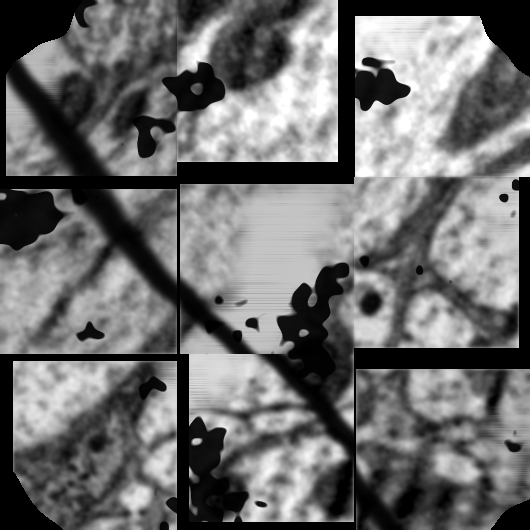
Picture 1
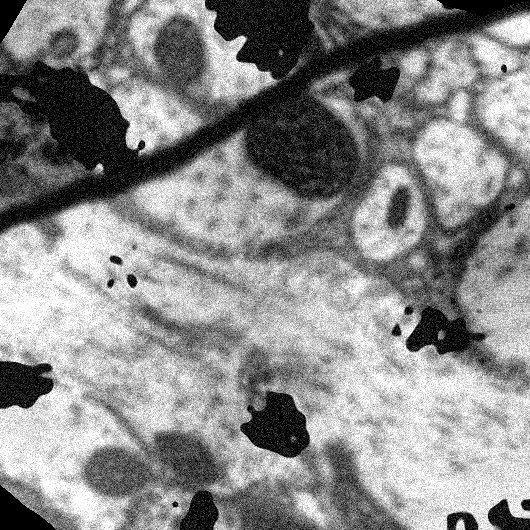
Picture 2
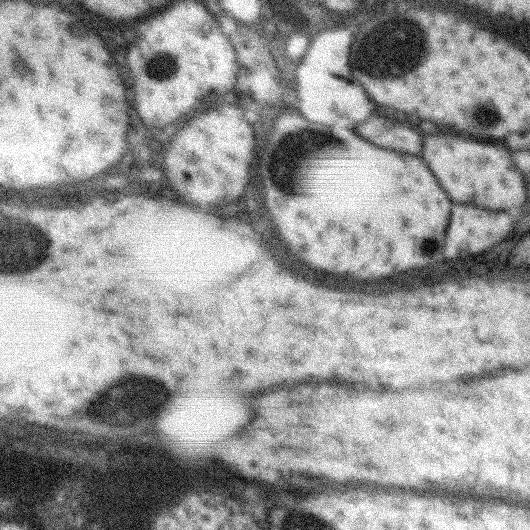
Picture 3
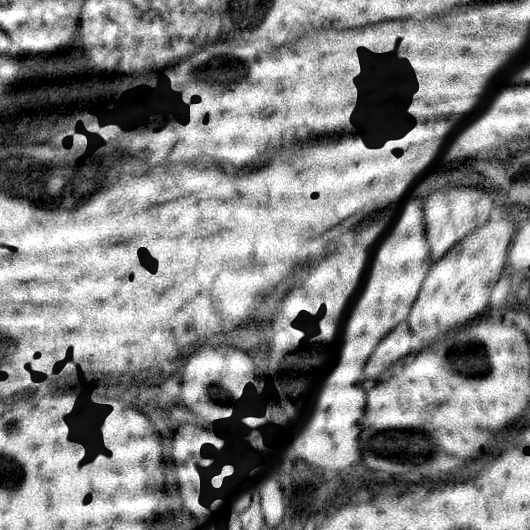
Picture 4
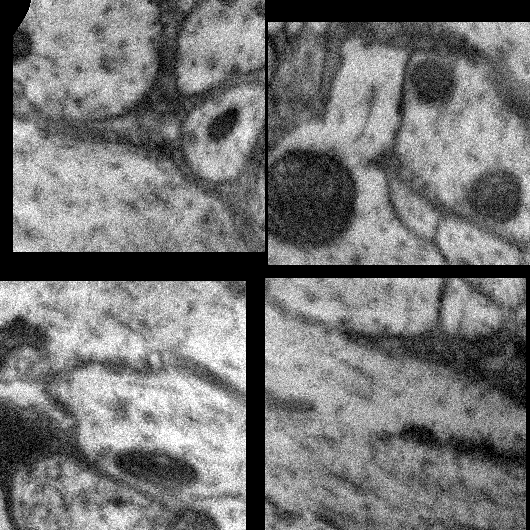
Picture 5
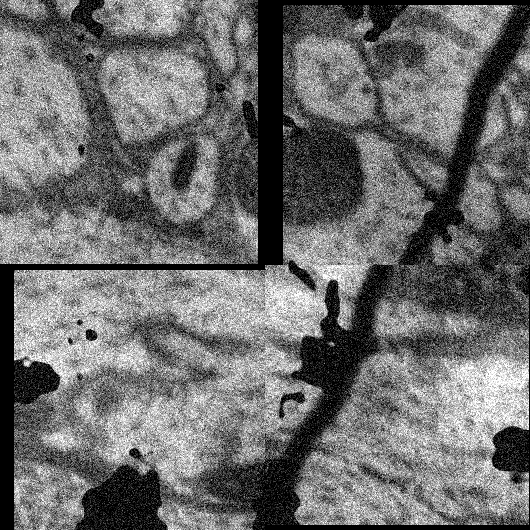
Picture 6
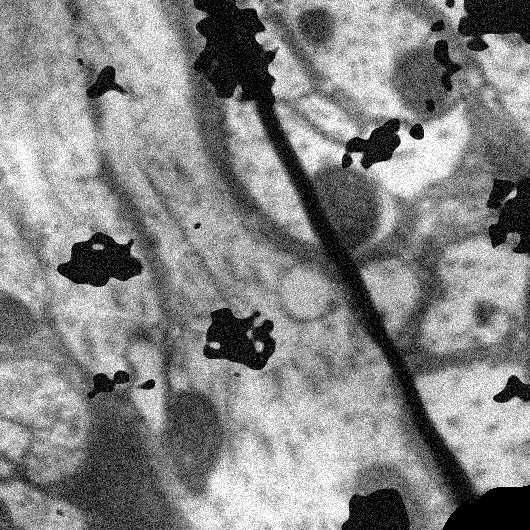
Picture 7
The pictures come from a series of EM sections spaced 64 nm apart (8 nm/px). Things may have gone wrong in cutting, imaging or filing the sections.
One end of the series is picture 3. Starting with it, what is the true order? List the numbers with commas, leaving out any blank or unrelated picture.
3, 7, 1, 4, 5, 2, 6

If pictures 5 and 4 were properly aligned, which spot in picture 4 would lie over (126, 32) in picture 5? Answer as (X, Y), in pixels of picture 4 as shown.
(119, 485)

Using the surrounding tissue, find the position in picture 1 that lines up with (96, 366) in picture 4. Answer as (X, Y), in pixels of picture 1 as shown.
(427, 183)

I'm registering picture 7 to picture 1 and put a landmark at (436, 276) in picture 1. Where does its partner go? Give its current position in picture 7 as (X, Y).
(429, 373)

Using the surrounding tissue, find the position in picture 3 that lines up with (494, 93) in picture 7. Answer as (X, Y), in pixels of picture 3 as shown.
(349, 0)

